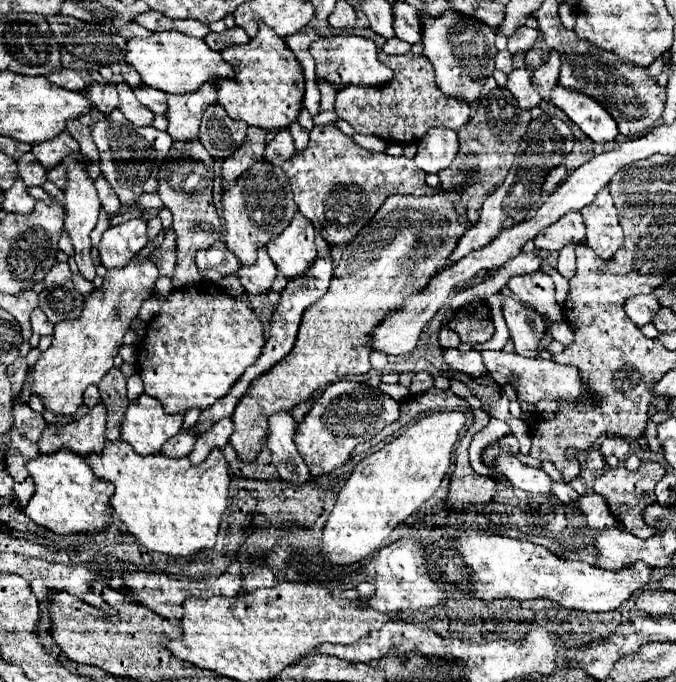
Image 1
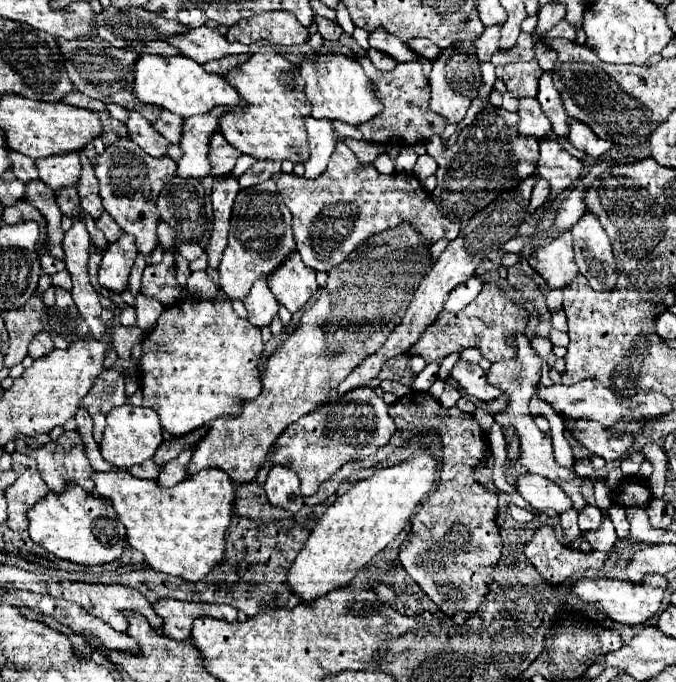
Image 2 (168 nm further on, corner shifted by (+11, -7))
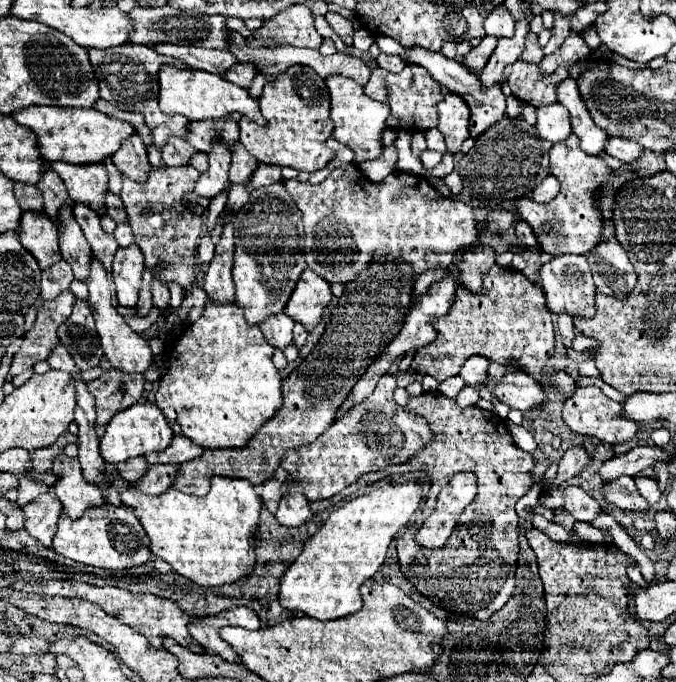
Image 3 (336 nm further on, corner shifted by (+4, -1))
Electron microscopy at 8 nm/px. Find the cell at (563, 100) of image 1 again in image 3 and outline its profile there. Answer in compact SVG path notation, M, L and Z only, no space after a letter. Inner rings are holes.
M609 137L605 143L605 151L621 161L635 161L641 155L643 147L623 137Z

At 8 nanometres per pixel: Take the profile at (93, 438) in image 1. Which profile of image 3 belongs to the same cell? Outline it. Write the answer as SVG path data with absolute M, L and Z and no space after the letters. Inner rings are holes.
M61 453L59 457L55 457L51 471L55 475L55 485L51 489L59 497L69 517L79 517L83 509L105 503L99 485L83 477L77 457L67 457L65 453Z

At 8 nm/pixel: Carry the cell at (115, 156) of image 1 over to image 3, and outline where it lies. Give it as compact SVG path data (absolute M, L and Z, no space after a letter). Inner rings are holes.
M181 165L181 167L151 167L147 181L139 183L123 175L123 189L121 189L121 201L127 211L129 225L133 229L135 243L145 255L145 265L151 269L157 261L171 263L165 273L153 273L157 279L167 281L179 281L183 289L189 289L191 283L197 281L195 275L195 259L193 253L197 249L197 239L201 235L203 223L199 217L191 215L183 207L183 195L187 191L193 191L195 181L199 177L199 171L193 165Z

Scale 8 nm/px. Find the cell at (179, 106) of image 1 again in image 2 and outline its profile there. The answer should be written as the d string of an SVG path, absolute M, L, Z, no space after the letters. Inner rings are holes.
M216 107L206 115L196 115L184 121L184 133L180 147L184 157L178 161L178 175L204 179L212 177L212 165L208 159L208 143L212 133L218 131L218 119L228 113L230 107Z

